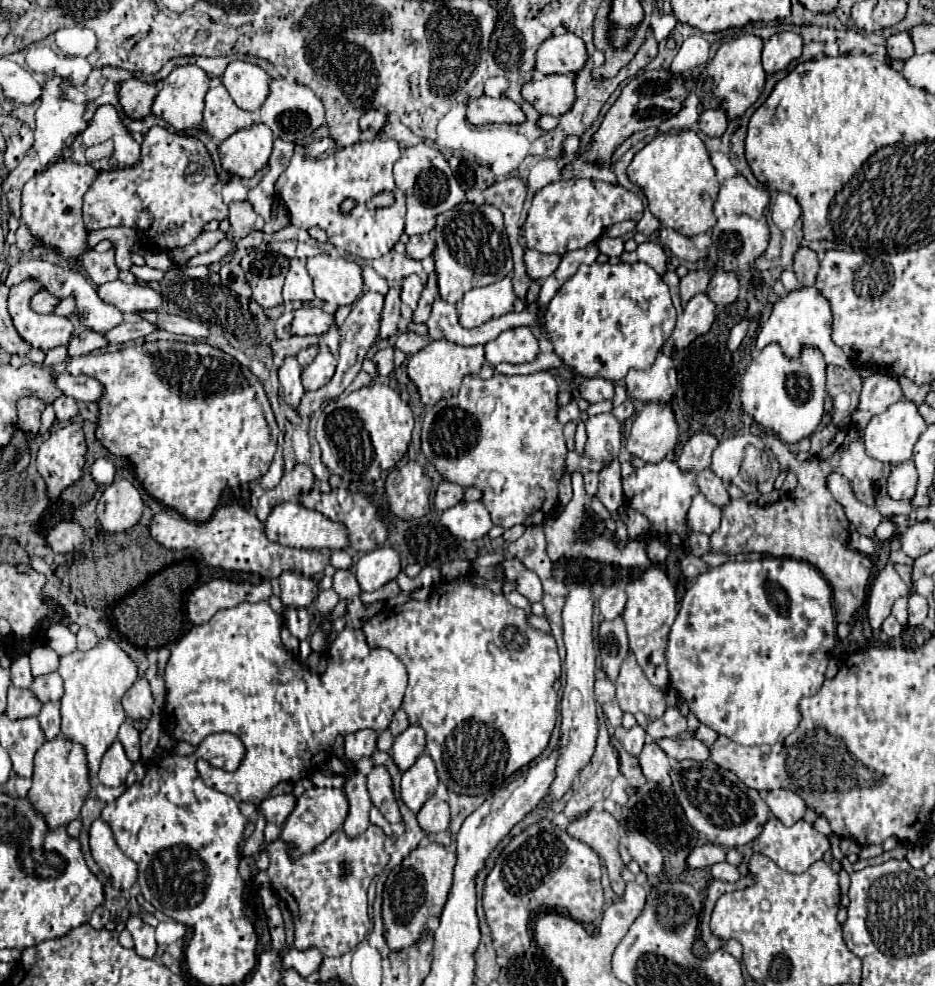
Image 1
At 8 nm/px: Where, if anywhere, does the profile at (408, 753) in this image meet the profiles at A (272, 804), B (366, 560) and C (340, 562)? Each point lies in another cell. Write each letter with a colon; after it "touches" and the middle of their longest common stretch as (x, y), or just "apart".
A: apart
B: apart
C: apart

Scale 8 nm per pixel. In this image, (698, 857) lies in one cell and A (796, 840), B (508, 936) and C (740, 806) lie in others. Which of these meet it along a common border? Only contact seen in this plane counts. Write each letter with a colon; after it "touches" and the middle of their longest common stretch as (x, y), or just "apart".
A: apart
B: apart
C: touches (716, 844)

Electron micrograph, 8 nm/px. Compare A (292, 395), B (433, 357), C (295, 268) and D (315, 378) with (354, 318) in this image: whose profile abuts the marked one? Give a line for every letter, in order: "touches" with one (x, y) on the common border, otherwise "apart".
A: touches (300, 400)
B: apart
C: apart
D: touches (329, 380)

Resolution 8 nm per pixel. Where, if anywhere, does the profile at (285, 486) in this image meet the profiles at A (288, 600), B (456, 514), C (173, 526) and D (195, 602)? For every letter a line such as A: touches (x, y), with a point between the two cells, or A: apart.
A: apart
B: apart
C: touches (256, 516)
D: apart

